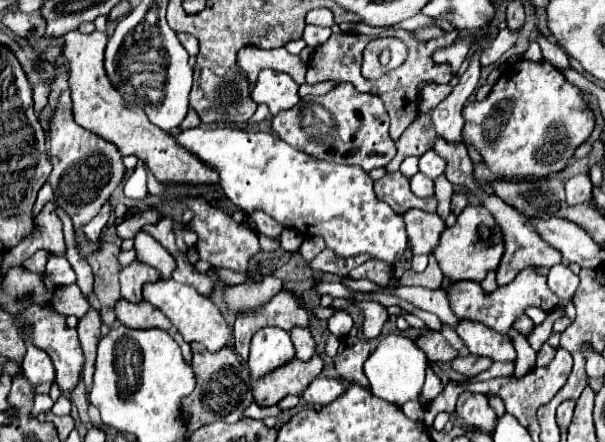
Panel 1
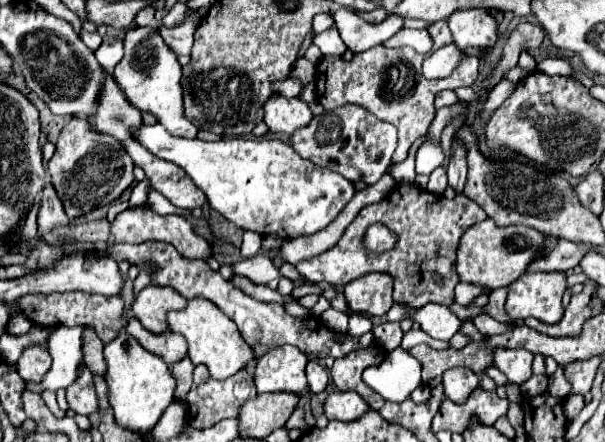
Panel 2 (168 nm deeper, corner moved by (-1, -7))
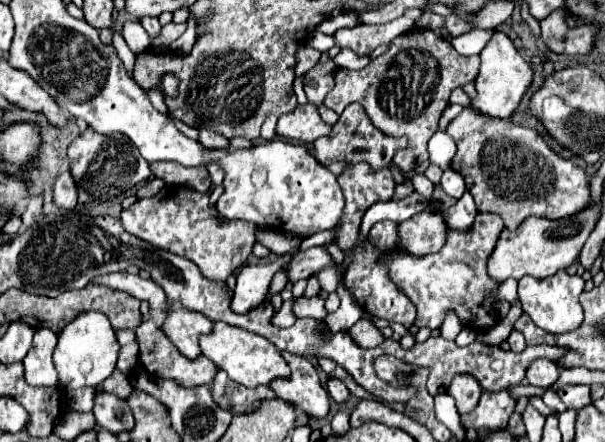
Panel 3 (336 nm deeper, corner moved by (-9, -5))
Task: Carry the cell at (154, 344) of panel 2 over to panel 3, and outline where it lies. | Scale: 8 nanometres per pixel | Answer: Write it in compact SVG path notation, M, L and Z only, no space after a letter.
M145 320L137 330L137 340L139 340L139 362L143 364L143 368L153 374L155 378L171 378L175 382L179 382L181 386L195 386L195 384L211 384L211 378L215 376L215 364L207 358L207 356L199 356L199 358L187 358L183 356L179 350L175 350L175 346L171 346L171 342L167 340L167 336L155 326L153 320Z

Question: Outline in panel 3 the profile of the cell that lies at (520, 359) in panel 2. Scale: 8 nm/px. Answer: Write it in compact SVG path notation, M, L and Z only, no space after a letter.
M537 358L537 360L533 360L533 362L527 366L525 378L529 380L531 386L547 388L547 386L551 386L551 384L559 378L559 370L557 370L557 366L555 366L553 360Z

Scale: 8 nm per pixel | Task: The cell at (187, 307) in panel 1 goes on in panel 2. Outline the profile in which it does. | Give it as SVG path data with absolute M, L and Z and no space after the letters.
M193 298L193 300L189 300L185 310L169 312L167 320L169 320L169 328L173 332L179 332L187 340L191 362L195 366L197 364L207 366L211 378L215 378L215 380L225 380L257 360L251 346L241 338L235 322L229 320L227 316L223 316L223 312L207 300Z

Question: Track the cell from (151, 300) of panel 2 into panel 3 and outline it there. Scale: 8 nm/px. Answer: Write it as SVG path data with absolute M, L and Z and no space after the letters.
M171 306L165 312L165 318L161 322L161 330L165 332L165 336L187 358L197 358L201 354L197 338L199 338L199 334L207 334L207 330L211 330L211 326L213 326L213 322L205 314L199 314L195 310L187 310L187 308L179 308L179 306Z

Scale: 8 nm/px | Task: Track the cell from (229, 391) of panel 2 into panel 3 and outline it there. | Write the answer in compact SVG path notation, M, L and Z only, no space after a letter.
M217 370L215 378L211 382L211 396L219 408L223 408L231 414L251 412L257 406L257 400L275 398L275 394L269 386L245 388L241 384L231 382L223 370Z

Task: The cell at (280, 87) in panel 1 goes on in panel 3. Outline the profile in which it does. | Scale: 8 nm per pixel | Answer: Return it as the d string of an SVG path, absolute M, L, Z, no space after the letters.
M297 104L293 112L287 112L279 116L277 122L277 134L283 138L299 140L299 142L315 142L315 138L321 138L323 134L329 134L331 126L325 124L317 112L317 106L311 104Z

